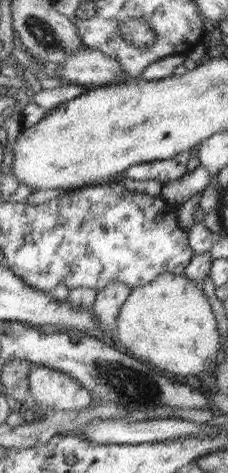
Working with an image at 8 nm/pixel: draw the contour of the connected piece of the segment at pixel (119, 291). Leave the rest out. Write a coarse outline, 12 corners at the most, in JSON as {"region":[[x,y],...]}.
{"region":[[124,283],[97,291],[92,312],[102,329],[115,327],[132,291]]}

